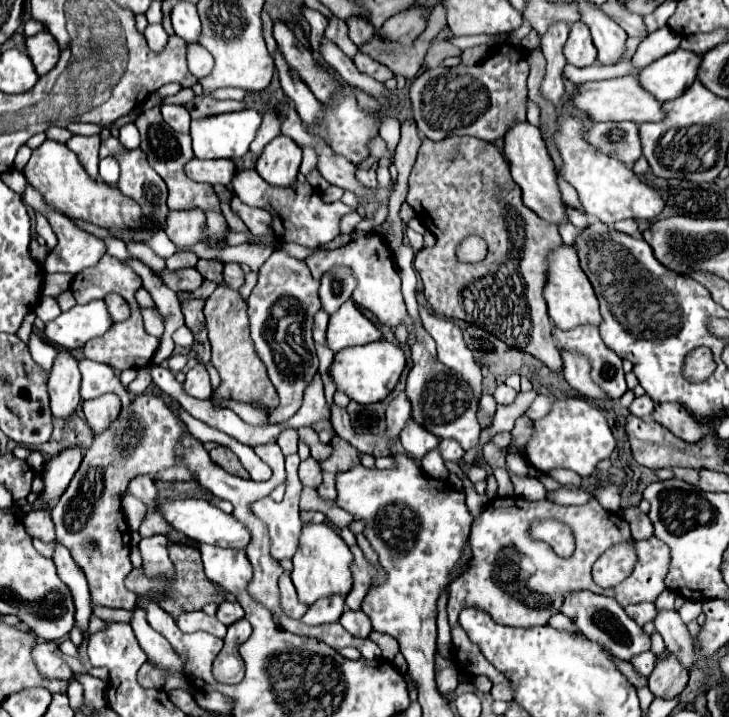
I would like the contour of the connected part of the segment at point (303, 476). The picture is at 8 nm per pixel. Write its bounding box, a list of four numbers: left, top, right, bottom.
[299,458,321,488]

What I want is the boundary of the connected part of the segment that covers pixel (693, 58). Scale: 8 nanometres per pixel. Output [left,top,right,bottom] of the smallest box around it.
[637,48,701,102]

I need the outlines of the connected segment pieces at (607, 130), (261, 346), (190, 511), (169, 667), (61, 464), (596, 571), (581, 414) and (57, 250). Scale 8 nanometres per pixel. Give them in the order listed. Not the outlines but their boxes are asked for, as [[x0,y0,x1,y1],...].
[[587,122,641,166],[249,250,321,422],[159,496,251,550],[129,608,183,674],[39,446,83,510],[592,540,637,588],[525,398,617,476],[23,186,105,274]]

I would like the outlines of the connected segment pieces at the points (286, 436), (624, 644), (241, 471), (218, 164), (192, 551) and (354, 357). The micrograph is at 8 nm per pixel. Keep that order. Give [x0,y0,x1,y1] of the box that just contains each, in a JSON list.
[[277,430,299,454],[561,590,651,662],[209,448,249,478],[185,158,237,186],[159,544,223,620],[329,340,405,404]]

